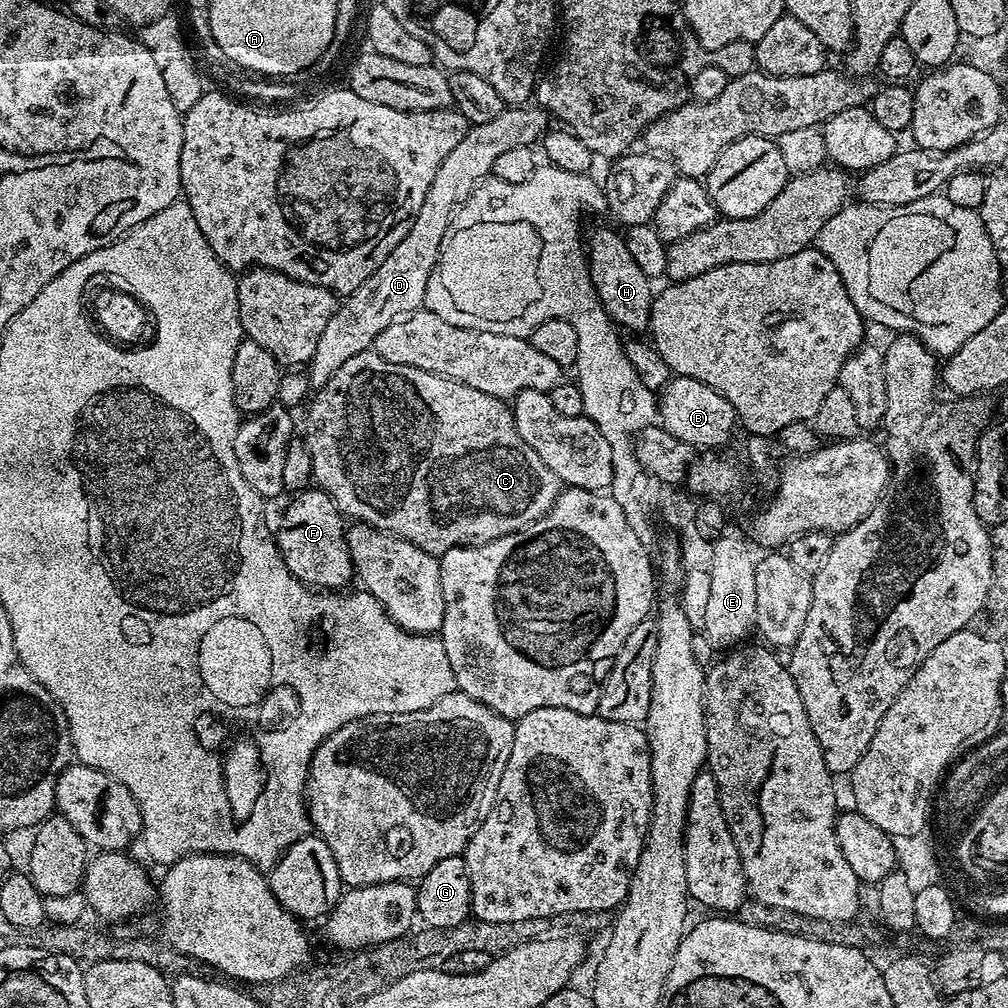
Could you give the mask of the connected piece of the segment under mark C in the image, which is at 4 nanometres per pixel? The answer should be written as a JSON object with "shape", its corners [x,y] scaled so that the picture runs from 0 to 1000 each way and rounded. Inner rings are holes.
{"shape":[[[366,347],[335,363],[327,379],[322,381],[319,387],[314,388],[313,393],[313,405],[306,409],[310,430],[304,433],[304,439],[310,451],[311,477],[320,488],[327,490],[335,506],[346,517],[366,520],[375,526],[391,530],[434,554],[447,544],[460,544],[464,540],[481,540],[490,534],[517,528],[518,525],[526,523],[530,517],[537,516],[548,505],[557,490],[558,481],[550,466],[546,466],[546,462],[542,462],[542,458],[538,458],[538,454],[534,454],[534,450],[530,450],[530,446],[522,442],[522,438],[518,438],[518,431],[514,431],[507,404],[493,393],[478,391],[478,387],[470,387],[470,383],[462,383],[453,377],[427,371],[411,363],[383,359],[383,355],[376,353],[372,347]]]}

